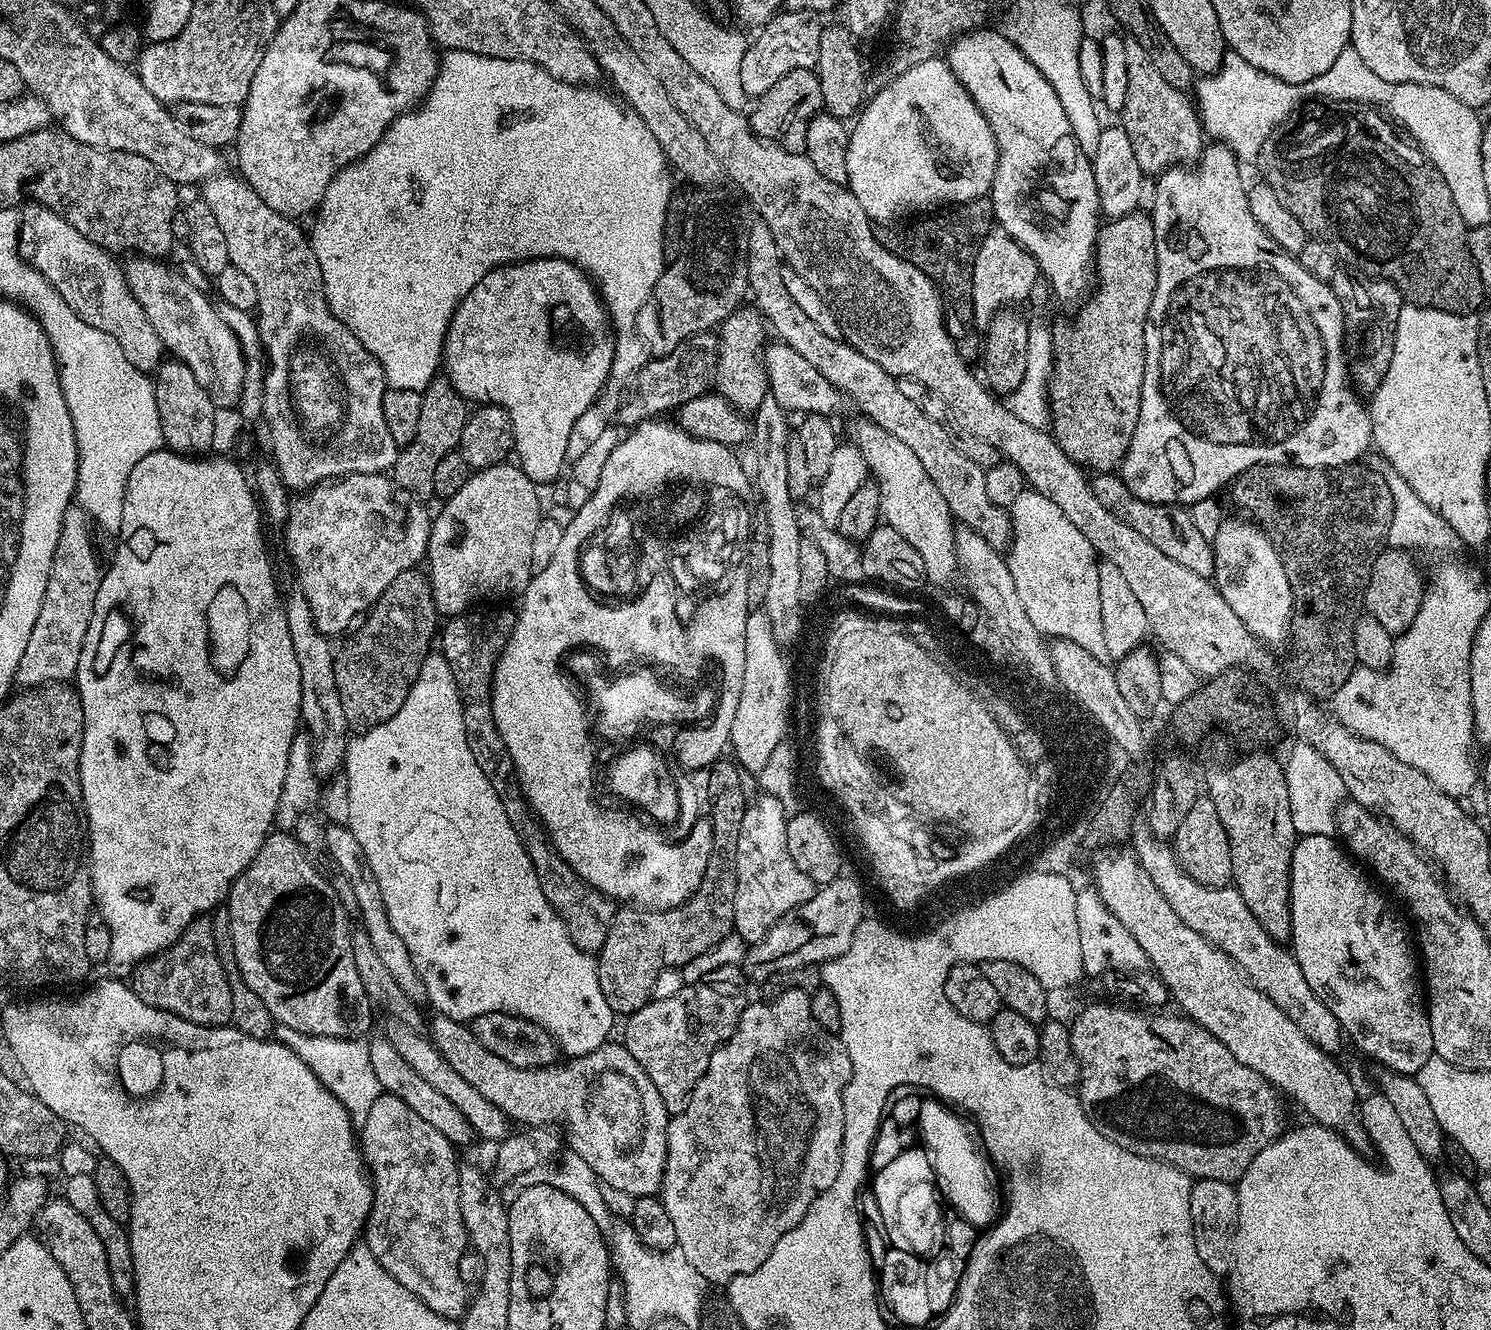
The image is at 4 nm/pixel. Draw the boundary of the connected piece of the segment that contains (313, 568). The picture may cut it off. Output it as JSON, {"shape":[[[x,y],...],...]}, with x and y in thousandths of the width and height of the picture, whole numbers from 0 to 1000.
{"shape":[[[254,355],[251,356],[235,356],[222,362],[211,365],[195,377],[193,389],[189,395],[190,415],[193,417],[194,423],[196,423],[197,432],[199,432],[198,441],[205,450],[205,453],[208,453],[208,462],[211,462],[211,468],[217,478],[225,480],[227,475],[232,474],[231,476],[233,476],[239,468],[240,465],[243,464],[249,458],[253,450],[259,444],[259,441],[262,441],[262,438],[264,438],[264,435],[267,435],[267,432],[270,432],[274,427],[280,426],[287,417],[287,405],[288,405],[290,389],[288,385],[287,388],[287,385],[284,382],[274,382],[272,385],[268,385],[268,380],[263,377],[263,370],[264,371],[264,364],[260,357]]]}

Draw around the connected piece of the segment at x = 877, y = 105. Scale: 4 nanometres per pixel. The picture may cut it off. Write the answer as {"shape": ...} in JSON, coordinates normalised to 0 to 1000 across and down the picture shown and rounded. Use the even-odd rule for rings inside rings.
{"shape":[[[635,44],[619,45],[599,56],[598,59],[594,66],[589,67],[586,72],[584,70],[569,100],[567,141],[573,146],[573,149],[575,149],[575,155],[581,158],[582,165],[586,167],[604,167],[612,161],[619,161],[628,151],[651,148],[655,152],[658,147],[662,148],[665,144],[667,131],[669,128],[669,110],[667,107],[667,99],[664,98],[664,92],[661,92],[659,83],[656,83],[653,74],[651,74],[648,65],[645,65],[640,53],[637,53]],[[636,117],[637,122],[641,122],[641,126],[637,126],[640,128],[640,132],[636,132],[634,135],[630,132],[629,135],[625,122],[632,122],[632,119]]]}

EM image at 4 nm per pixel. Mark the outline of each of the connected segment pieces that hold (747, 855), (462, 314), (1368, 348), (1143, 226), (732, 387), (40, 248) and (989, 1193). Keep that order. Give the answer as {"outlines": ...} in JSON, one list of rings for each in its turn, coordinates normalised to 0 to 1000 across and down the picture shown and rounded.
{"outlines":[[[[510,597],[507,602],[502,604],[498,612],[498,624],[495,624],[495,639],[494,640],[494,662],[495,669],[492,675],[492,701],[498,705],[500,711],[508,709],[521,693],[529,686],[532,686],[536,680],[540,680],[547,671],[548,665],[543,659],[538,657],[527,639],[527,621],[529,611],[521,598]]],[[[364,194],[363,195],[350,195],[348,197],[344,197],[339,198],[337,202],[333,202],[329,206],[326,206],[326,209],[323,209],[323,212],[321,212],[321,215],[318,215],[318,218],[315,218],[315,221],[313,221],[309,225],[309,229],[304,233],[303,237],[303,241],[300,246],[300,250],[298,255],[298,266],[296,268],[296,277],[299,280],[301,287],[304,290],[304,293],[307,293],[307,296],[311,298],[312,302],[319,302],[320,305],[323,304],[334,304],[335,306],[339,307],[342,311],[342,317],[343,318],[343,323],[346,327],[345,339],[349,340],[349,346],[347,345],[347,351],[351,354],[353,359],[355,359],[357,363],[370,363],[371,362],[375,362],[377,356],[376,354],[379,354],[380,352],[380,334],[382,332],[382,323],[384,323],[385,319],[388,317],[388,314],[390,314],[390,311],[393,310],[394,307],[396,305],[400,300],[402,300],[404,295],[405,290],[408,286],[408,282],[410,280],[410,273],[412,271],[412,265],[412,254],[411,252],[411,245],[410,241],[408,240],[408,233],[405,230],[405,226],[403,226],[402,219],[399,214],[397,213],[394,205],[390,204],[386,198],[384,198],[382,195],[375,195],[374,194]]],[[[897,203],[892,213],[901,234],[901,259],[905,263],[906,288],[910,295],[920,296],[927,287],[930,278],[932,278],[936,243],[940,231],[940,221],[932,212],[904,203]]],[[[763,158],[744,165],[738,168],[738,174],[735,177],[735,188],[734,190],[734,216],[731,222],[726,226],[724,235],[719,241],[717,247],[708,247],[707,250],[707,270],[706,272],[706,283],[703,286],[703,302],[706,308],[706,318],[704,324],[708,329],[710,335],[720,348],[732,356],[739,355],[748,356],[751,349],[754,347],[755,338],[758,335],[758,329],[761,329],[761,320],[763,320],[763,311],[765,311],[765,303],[766,302],[766,287],[767,286],[767,279],[769,278],[769,254],[767,253],[767,246],[770,241],[770,234],[771,227],[774,224],[775,217],[775,180],[774,179],[774,170],[773,163],[769,159]]],[[[497,230],[492,233],[482,244],[480,262],[480,294],[490,302],[495,310],[506,311],[515,297],[515,282],[512,277],[512,264],[514,261],[514,241],[506,231]]],[[[23,152],[18,155],[19,157],[15,157],[15,165],[18,177],[19,174],[21,177],[21,201],[31,208],[39,221],[42,221],[42,224],[44,224],[44,230],[47,230],[47,233],[50,233],[55,242],[66,245],[66,248],[71,248],[71,251],[74,251],[74,254],[82,260],[85,269],[87,269],[91,277],[94,280],[104,280],[111,270],[111,262],[103,245],[101,245],[98,233],[93,230],[93,224],[90,224],[78,193],[72,187],[60,182],[60,179],[52,176],[52,173],[36,161],[36,158]]],[[[622,830],[617,837],[620,838],[620,865],[624,868],[624,871],[628,872],[628,881],[632,881],[632,884],[636,887],[634,892],[637,895],[637,901],[635,904],[638,905],[643,914],[648,916],[648,919],[651,919],[653,923],[662,924],[669,917],[672,902],[671,900],[671,902],[668,900],[669,884],[665,873],[663,871],[663,865],[660,863],[657,849],[651,841],[634,832]]]]}

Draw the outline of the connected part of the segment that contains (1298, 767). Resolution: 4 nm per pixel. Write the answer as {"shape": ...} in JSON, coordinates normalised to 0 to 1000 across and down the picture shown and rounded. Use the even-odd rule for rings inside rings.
{"shape":[[[869,558],[860,576],[865,600],[865,615],[869,626],[872,629],[893,629],[896,626],[896,609],[903,602],[897,579],[895,579],[891,571],[877,558]]]}

